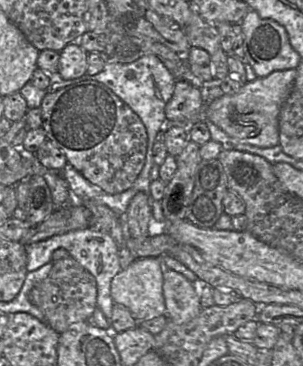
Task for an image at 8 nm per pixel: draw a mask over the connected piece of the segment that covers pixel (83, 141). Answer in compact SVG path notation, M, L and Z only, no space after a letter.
M84 80L73 83L69 86L62 87L57 91L48 91L41 103L42 112L42 128L45 130L47 139L57 146L66 156L67 161L77 171L79 171L89 182L99 186L107 194L118 194L129 189L141 173L147 154L148 135L146 127L139 118L139 116L123 102L110 88L105 84L95 80Z

